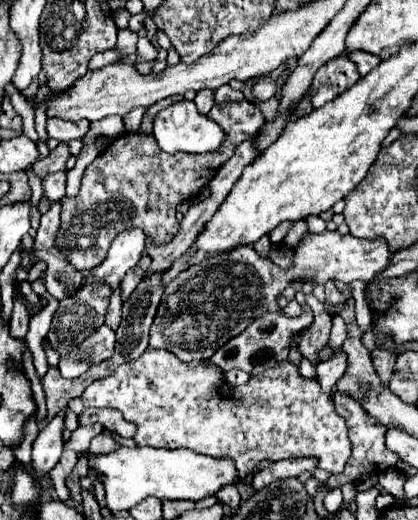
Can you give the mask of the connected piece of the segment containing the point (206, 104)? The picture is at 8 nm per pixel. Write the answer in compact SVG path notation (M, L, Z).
M205 89L205 91L199 91L197 97L195 97L195 105L199 111L205 111L205 115L211 111L211 107L215 105L215 91L213 89Z

